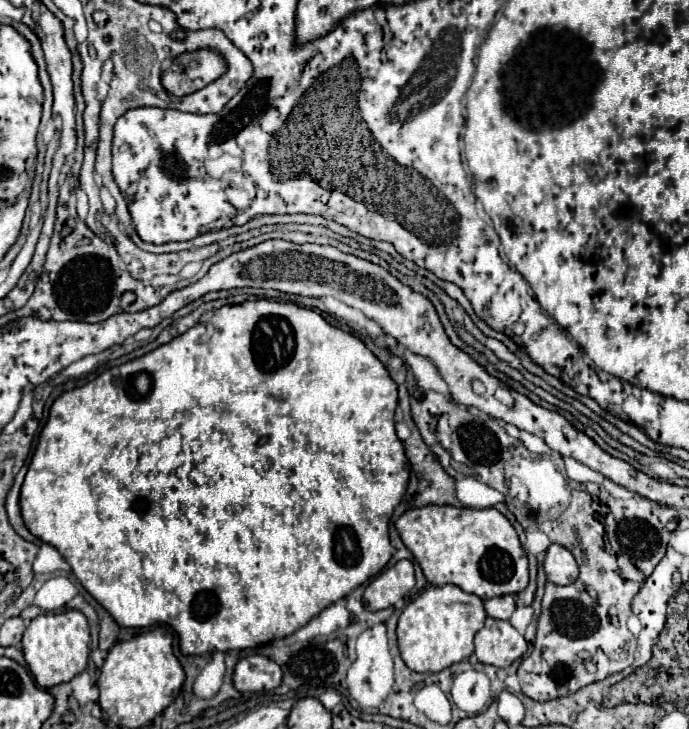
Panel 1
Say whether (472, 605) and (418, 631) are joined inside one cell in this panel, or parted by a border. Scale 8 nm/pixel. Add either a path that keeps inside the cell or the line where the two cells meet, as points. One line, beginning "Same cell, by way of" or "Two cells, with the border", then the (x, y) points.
Same cell, by way of (444, 632)

